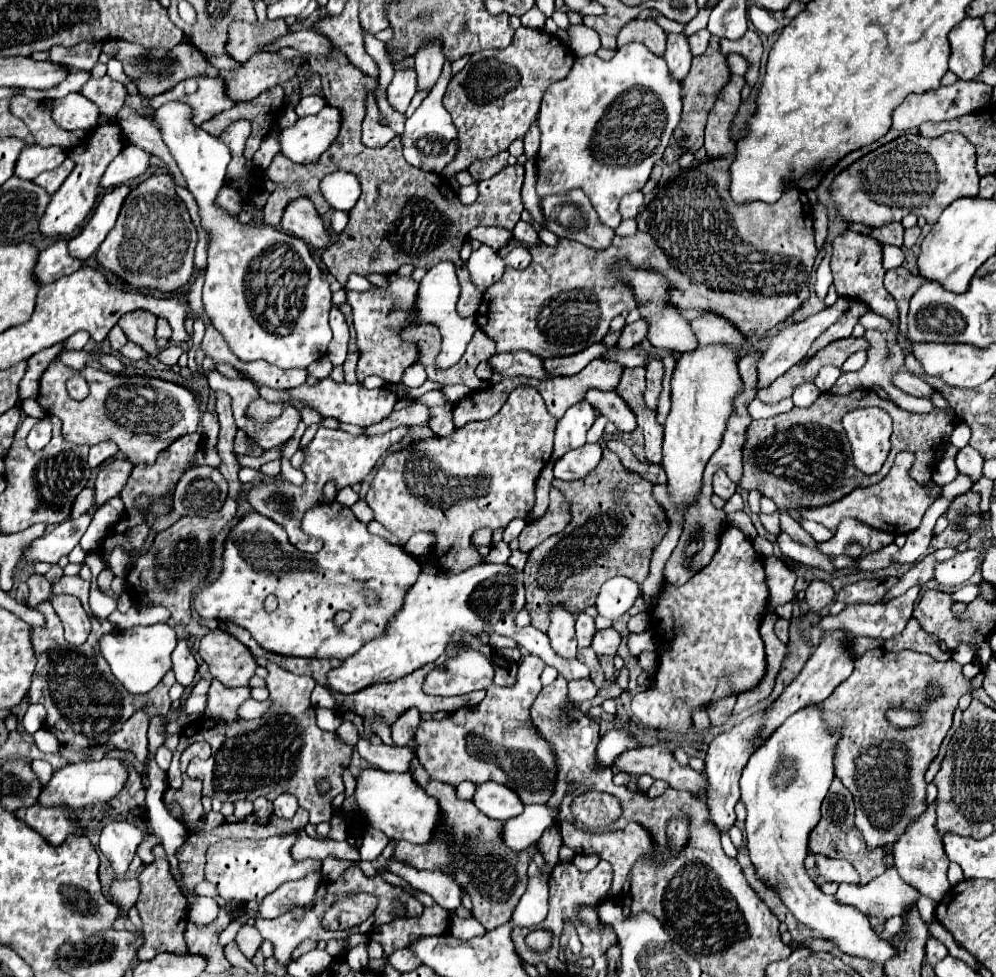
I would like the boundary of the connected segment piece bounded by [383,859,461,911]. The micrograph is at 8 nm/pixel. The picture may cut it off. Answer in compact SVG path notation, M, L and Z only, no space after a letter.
M383 861L387 869L399 877L403 877L413 889L423 891L433 897L437 905L441 905L447 911L455 911L461 905L461 889L453 875L445 871L419 871L415 867L397 863L397 861Z

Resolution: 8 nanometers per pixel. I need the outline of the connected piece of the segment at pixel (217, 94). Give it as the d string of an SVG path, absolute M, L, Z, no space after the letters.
M191 77L175 85L171 91L155 95L149 99L149 105L153 109L159 109L163 103L169 101L183 101L193 109L195 125L201 125L203 121L209 121L213 115L231 109L235 101L231 101L225 95L223 79L215 77Z

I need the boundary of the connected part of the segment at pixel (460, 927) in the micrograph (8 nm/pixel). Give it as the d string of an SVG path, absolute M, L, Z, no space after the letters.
M453 915L449 933L451 933L453 937L459 937L459 939L471 939L471 937L483 935L485 929L483 929L483 925L479 925L473 917L469 917L469 919L461 919L461 917Z

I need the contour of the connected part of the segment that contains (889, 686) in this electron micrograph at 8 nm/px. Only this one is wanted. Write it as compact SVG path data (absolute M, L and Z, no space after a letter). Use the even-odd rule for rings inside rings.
M875 649L867 651L857 663L853 673L837 687L835 691L823 701L823 719L827 719L831 731L841 729L839 743L835 747L835 777L841 779L841 783L851 791L853 801L855 801L855 827L863 833L867 847L891 847L899 835L905 831L911 819L917 819L925 811L925 771L929 763L935 759L945 735L949 733L953 725L953 713L957 709L957 701L961 695L971 691L971 681L963 677L961 665L955 663L953 659L949 661L935 661L931 655L917 653L917 651L899 651L891 653L885 649ZM929 681L943 683L943 695L927 703L923 723L915 729L895 729L887 723L885 719L885 709L891 703L899 703L905 707L917 707L923 705L925 697L925 685Z

